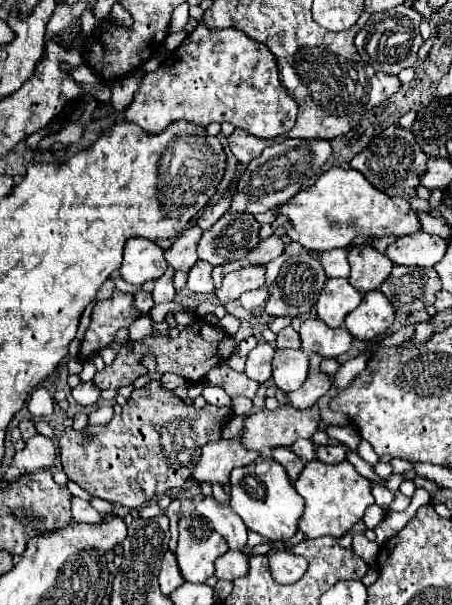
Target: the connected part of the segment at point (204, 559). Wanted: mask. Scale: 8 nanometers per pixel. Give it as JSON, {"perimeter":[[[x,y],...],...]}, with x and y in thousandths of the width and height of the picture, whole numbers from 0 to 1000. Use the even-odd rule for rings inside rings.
{"perimeter":[[[409,853],[396,860],[396,902],[392,902],[392,932],[396,932],[396,942],[405,949],[405,959],[409,962],[423,962],[423,965],[445,965],[454,962],[462,952],[476,949],[476,926],[485,919],[493,919],[502,912],[502,896],[467,873],[467,866],[449,863],[445,856],[431,856],[431,853]],[[449,876],[449,889],[436,889],[436,879],[445,883]]]}

